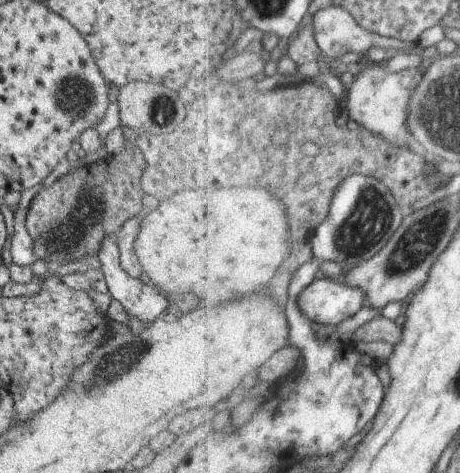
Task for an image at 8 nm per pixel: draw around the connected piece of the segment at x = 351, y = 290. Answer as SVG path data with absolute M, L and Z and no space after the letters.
M321 275L298 297L303 313L319 324L335 325L367 305L366 292Z

